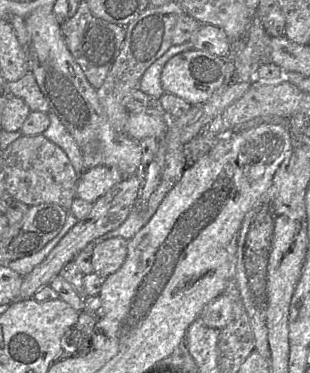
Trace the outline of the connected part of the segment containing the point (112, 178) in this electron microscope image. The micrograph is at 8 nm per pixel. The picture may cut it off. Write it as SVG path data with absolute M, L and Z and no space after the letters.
M99 165L86 169L79 176L76 196L93 204L123 178L114 167Z

